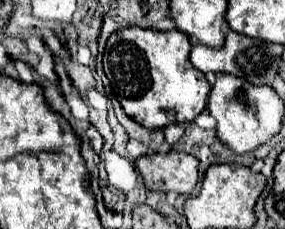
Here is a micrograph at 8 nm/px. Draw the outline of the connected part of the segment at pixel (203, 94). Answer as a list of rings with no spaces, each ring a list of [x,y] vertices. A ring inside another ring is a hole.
[[[127,27],[113,33],[103,51],[103,69],[125,113],[147,129],[163,129],[169,123],[191,123],[207,105],[211,85],[189,61],[191,43],[181,31],[151,31]]]

